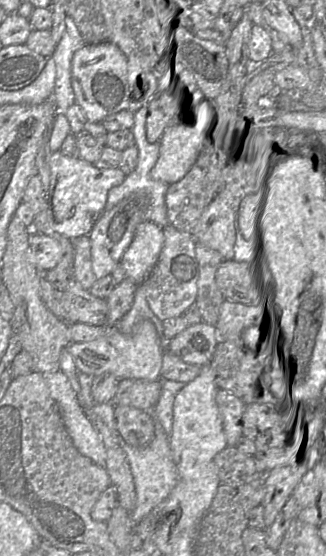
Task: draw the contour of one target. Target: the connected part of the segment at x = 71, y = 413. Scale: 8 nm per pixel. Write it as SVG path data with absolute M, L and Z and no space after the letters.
M58 370L43 374L51 396L57 402L66 430L80 454L106 468L107 454L101 436L80 405L68 377Z

